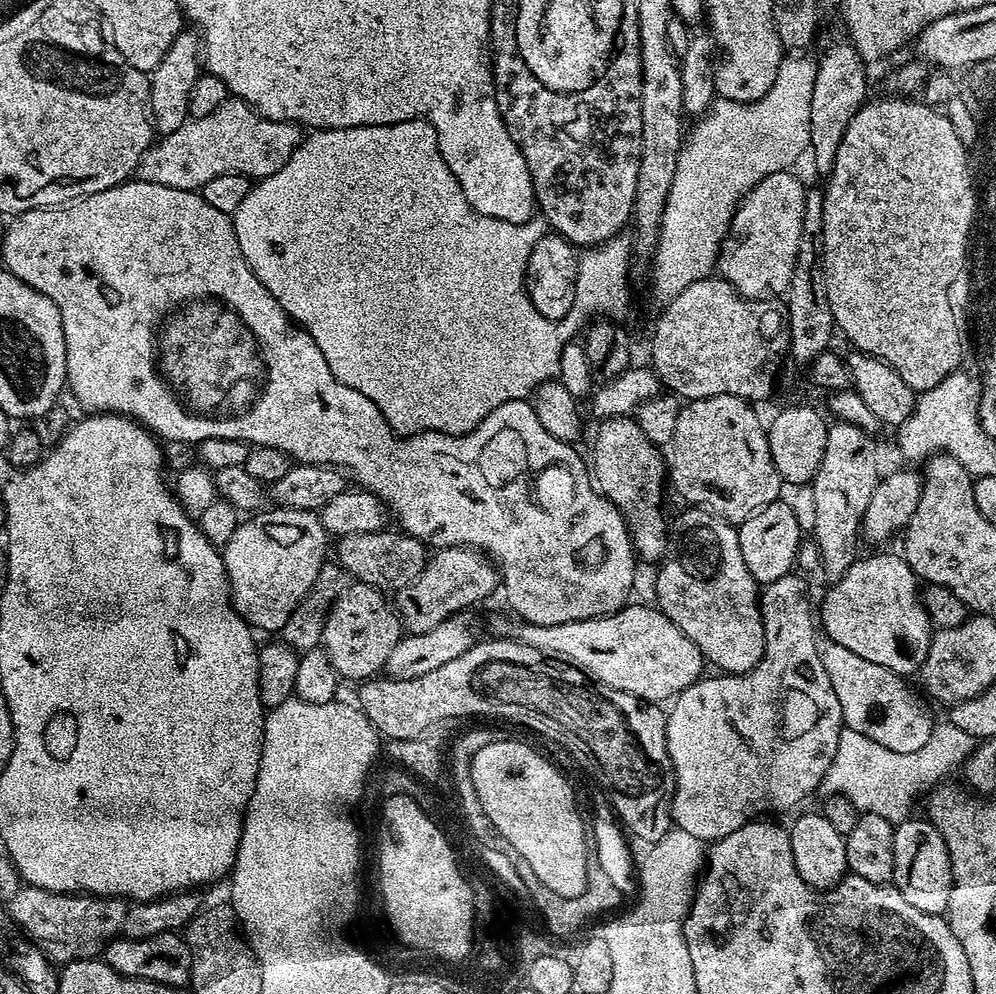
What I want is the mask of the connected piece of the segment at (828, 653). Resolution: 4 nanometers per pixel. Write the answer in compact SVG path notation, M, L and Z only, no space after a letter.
M831 642L821 647L820 657L842 706L845 728L866 734L870 742L878 742L878 746L886 746L894 754L910 754L926 746L934 727L932 712L908 689L909 681L905 677L886 670L886 666L878 666L878 662L866 662L866 658L858 658L846 646Z

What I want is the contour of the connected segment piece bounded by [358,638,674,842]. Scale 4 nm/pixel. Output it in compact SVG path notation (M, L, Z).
M487 638L481 639L472 645L470 650L466 650L466 654L462 654L458 658L454 658L454 662L446 662L446 666L438 666L438 670L430 670L430 674L422 674L422 678L410 678L409 680L393 680L391 678L369 678L359 685L360 688L360 704L359 711L364 713L364 717L373 724L377 733L381 737L388 740L396 739L414 739L420 736L428 729L435 727L436 724L443 724L456 720L459 716L497 716L500 720L513 720L516 724L525 724L528 728L533 728L540 736L545 736L548 740L557 740L598 783L601 784L603 795L611 801L612 811L618 817L619 823L623 825L629 833L633 832L640 840L648 840L647 842L655 842L662 839L667 832L671 832L674 825L671 815L656 816L656 807L660 803L665 803L666 793L670 788L670 765L668 763L668 747L666 746L666 712L659 703L645 702L637 697L626 694L625 692L614 692L611 690L601 690L599 687L593 686L588 677L578 668L573 668L570 664L562 664L559 662L540 662L544 664L523 664L520 661L521 645L517 644L512 638Z

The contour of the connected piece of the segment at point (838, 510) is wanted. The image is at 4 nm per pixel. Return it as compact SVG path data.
M843 422L829 423L826 434L826 454L822 466L812 479L812 532L816 548L820 551L819 571L828 582L835 582L850 570L858 558L856 535L861 535L864 515L874 495L876 485L882 479L880 456L876 444L865 429Z

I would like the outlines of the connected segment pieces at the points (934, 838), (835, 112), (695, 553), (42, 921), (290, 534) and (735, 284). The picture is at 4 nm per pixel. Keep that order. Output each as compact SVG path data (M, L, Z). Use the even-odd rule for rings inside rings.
M909 818L894 828L894 874L891 883L918 910L931 916L944 916L952 897L952 859L942 834L931 820Z
M851 43L836 44L824 58L820 58L814 82L814 94L810 98L810 152L816 155L816 168L823 174L831 173L838 146L842 146L842 134L858 109L864 107L868 92L866 62L856 53Z
M691 506L683 509L685 512L671 525L670 539L667 541L667 552L660 560L656 569L656 601L655 607L659 611L666 614L666 618L670 618L670 622L674 622L674 626L678 626L678 630L682 630L682 634L686 634L686 638L690 638L690 642L694 642L694 646L698 646L698 650L704 656L705 661L709 665L712 664L713 669L719 670L724 674L743 674L749 672L754 666L758 666L758 662L764 653L764 627L762 626L762 618L760 617L760 597L758 595L758 585L756 580L750 574L750 570L746 570L746 562L742 562L742 546L738 546L738 531L727 520L718 518L713 512L708 512L704 508L694 508Z
M21 886L6 905L13 925L36 944L53 965L73 964L75 960L99 957L108 941L117 939L126 911L123 899L71 892L51 892Z
M273 507L272 512L261 510L249 515L234 530L230 542L226 542L222 549L224 557L224 569L228 575L228 586L232 598L232 605L240 619L247 622L253 629L261 628L264 632L279 633L280 627L294 614L294 610L306 598L310 586L318 578L318 570L326 562L330 552L330 537L322 526L319 515L316 512L303 512L302 510L290 510L289 508Z
M789 170L762 178L740 201L732 219L730 243L721 251L718 272L741 296L750 300L779 297L790 286L802 238L806 195L806 187L794 173Z

